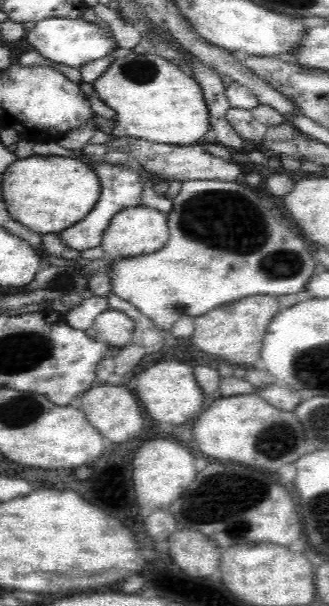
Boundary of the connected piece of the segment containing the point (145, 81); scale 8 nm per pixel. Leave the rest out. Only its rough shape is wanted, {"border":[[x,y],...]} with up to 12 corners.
{"border":[[155,52],[93,83],[110,134],[173,146],[211,140],[201,85]]}

